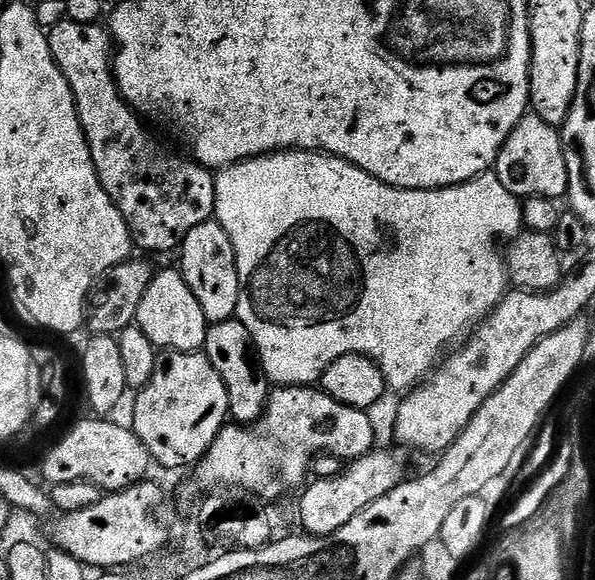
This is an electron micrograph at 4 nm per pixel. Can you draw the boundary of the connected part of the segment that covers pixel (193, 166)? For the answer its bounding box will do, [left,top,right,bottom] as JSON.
[48,17,214,252]

